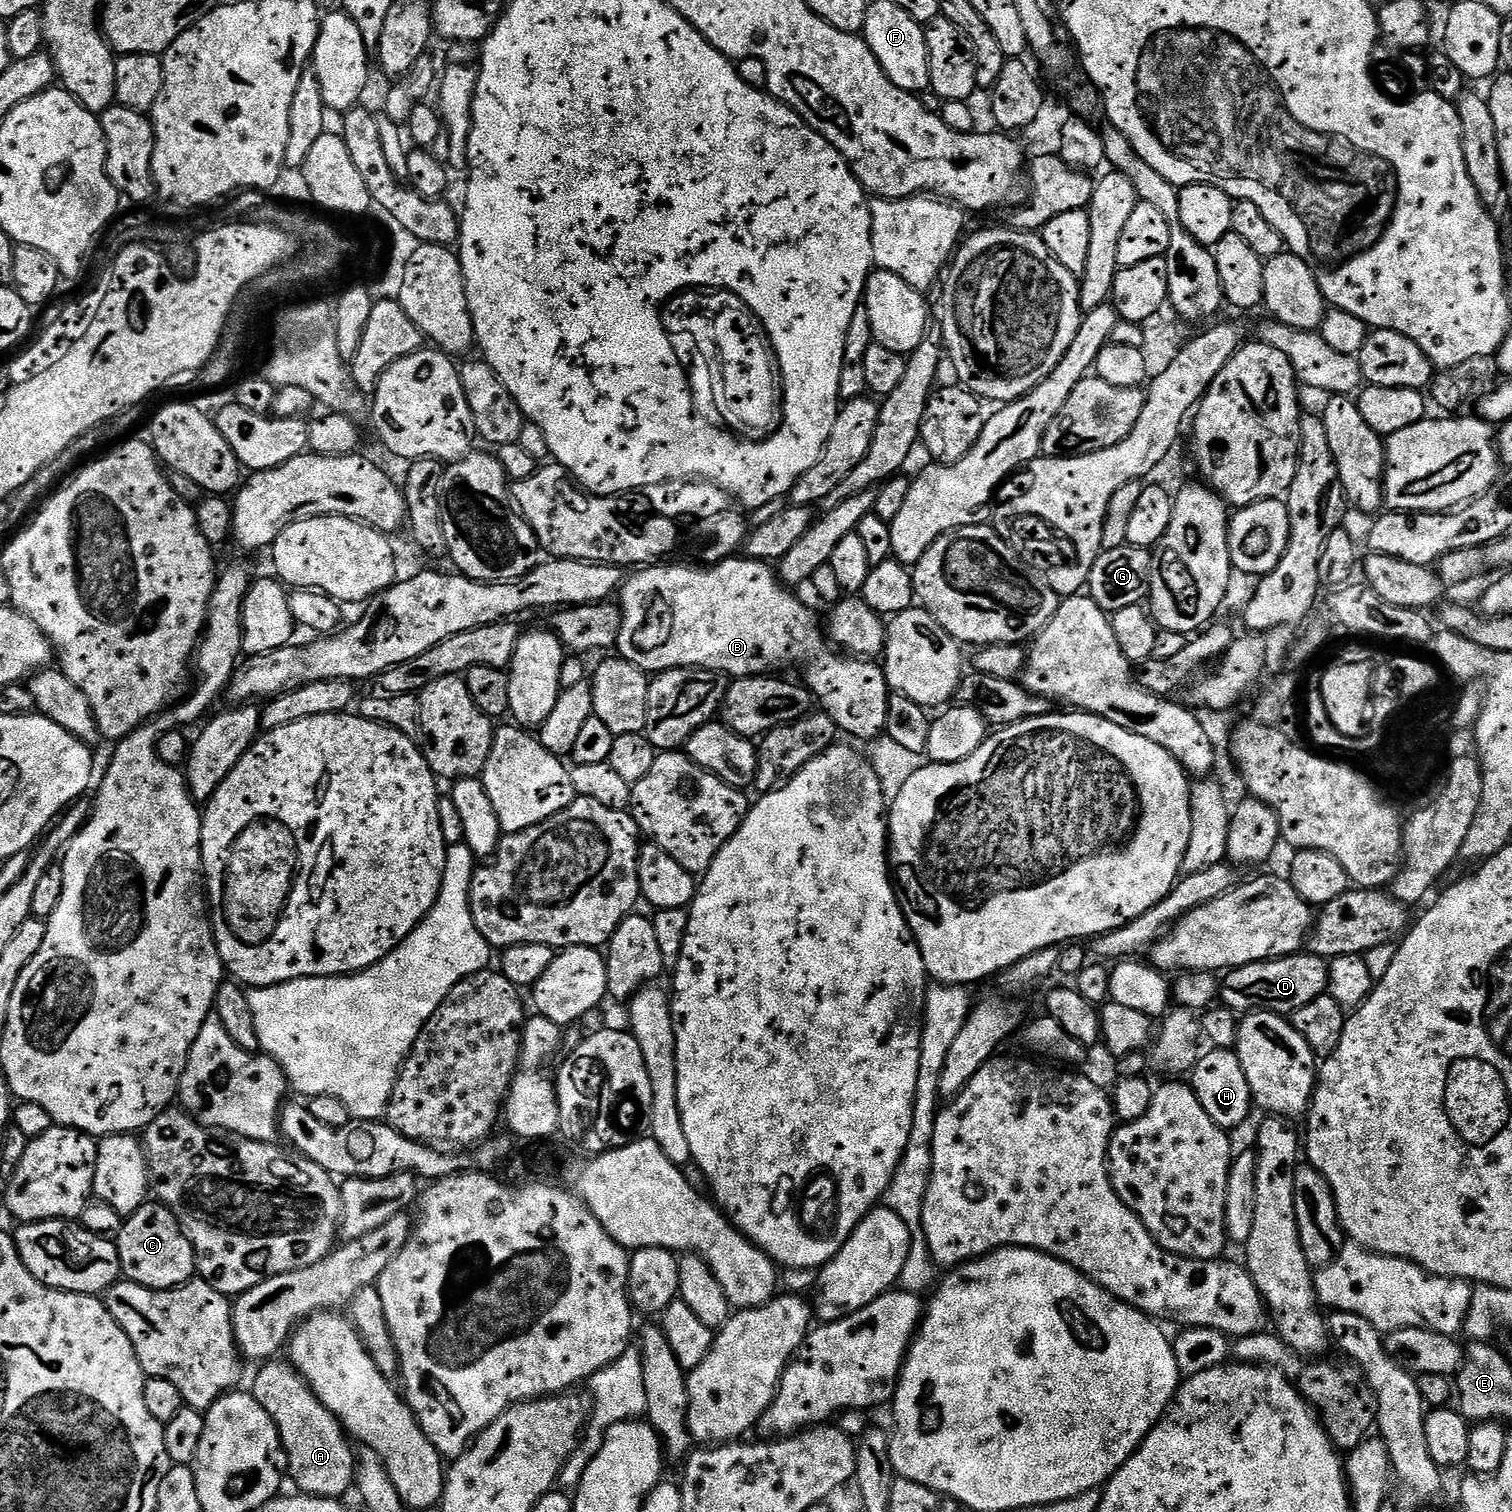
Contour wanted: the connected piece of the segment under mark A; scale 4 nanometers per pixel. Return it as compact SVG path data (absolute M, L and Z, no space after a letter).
M273 1358L261 1363L252 1380L250 1395L270 1414L288 1459L287 1475L305 1496L344 1498L356 1478L357 1453L340 1421L314 1394L291 1363Z

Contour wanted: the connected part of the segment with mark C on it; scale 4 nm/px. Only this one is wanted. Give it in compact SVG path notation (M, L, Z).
M144 1203L136 1213L125 1219L114 1243L120 1255L123 1279L133 1280L147 1288L178 1288L197 1275L194 1246L165 1204Z

